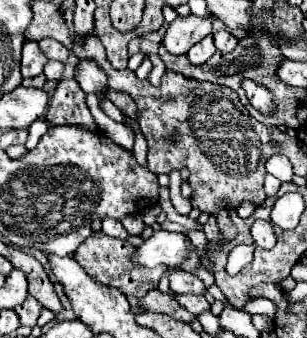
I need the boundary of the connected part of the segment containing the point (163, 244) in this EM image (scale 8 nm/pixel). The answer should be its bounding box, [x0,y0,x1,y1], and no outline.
[130,232,188,268]

